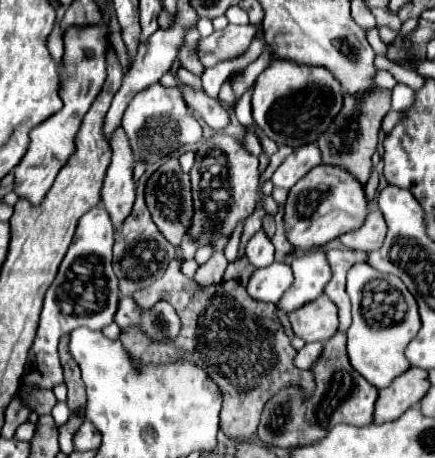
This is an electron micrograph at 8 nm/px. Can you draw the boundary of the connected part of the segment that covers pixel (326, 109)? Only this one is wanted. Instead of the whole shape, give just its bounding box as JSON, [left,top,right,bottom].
[253,59,343,145]

